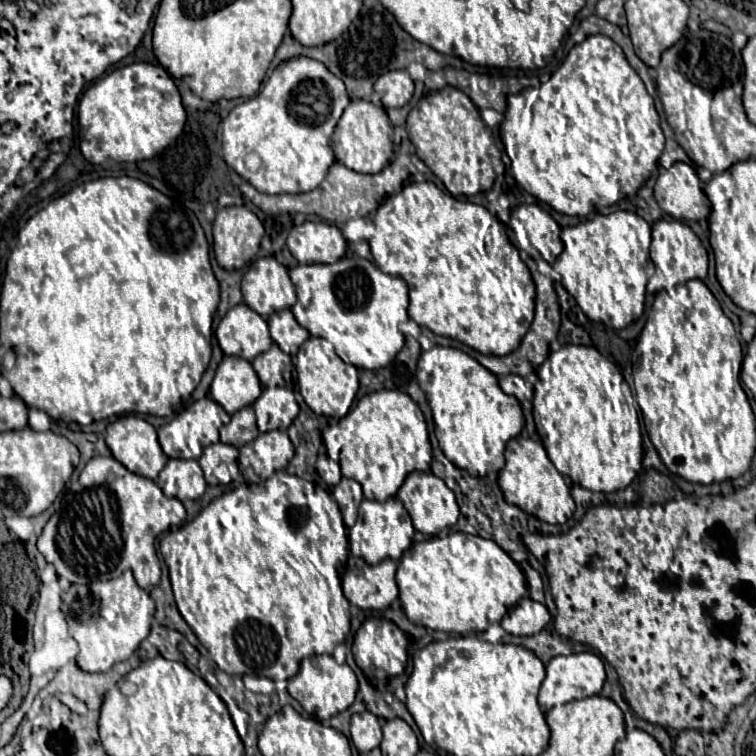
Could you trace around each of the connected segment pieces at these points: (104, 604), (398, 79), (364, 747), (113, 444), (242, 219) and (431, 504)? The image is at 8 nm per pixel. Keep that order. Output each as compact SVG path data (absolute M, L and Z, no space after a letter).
M131 569L109 581L93 581L89 591L95 597L97 611L93 615L67 615L67 627L79 645L79 653L75 657L77 667L87 673L103 673L115 663L127 661L139 643L149 635L155 615L155 601L135 583Z
M407 69L387 71L377 79L375 91L383 93L385 107L403 107L413 97L413 79Z
M371 711L355 713L351 717L351 739L359 753L367 753L381 743L381 725Z
M123 415L123 417L115 419L113 423L109 423L107 433L105 433L105 441L107 441L107 447L111 449L113 457L119 463L123 463L131 473L137 473L137 475L153 479L153 481L157 479L159 471L165 467L165 463L169 459L157 441L155 427L137 415Z
M221 207L213 221L213 251L223 269L245 267L259 251L265 229L247 207Z
M413 471L413 473L409 473L403 481L403 485L399 487L397 497L407 507L409 515L413 519L413 527L419 533L435 535L437 531L455 525L457 519L459 519L459 507L457 507L453 491L439 477L435 477L431 471Z

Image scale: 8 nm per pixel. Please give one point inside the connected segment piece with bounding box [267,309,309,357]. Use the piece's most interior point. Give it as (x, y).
(286, 332)

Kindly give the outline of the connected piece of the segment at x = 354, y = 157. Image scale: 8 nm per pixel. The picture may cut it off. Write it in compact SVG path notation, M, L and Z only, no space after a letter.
M353 99L335 127L331 147L335 151L337 161L345 167L359 173L379 173L393 155L393 129L383 107L377 107L371 101Z

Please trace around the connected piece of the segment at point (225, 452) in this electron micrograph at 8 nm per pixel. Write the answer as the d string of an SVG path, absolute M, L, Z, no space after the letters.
M218 442L207 447L199 459L209 485L228 485L239 476L239 451L233 445Z

